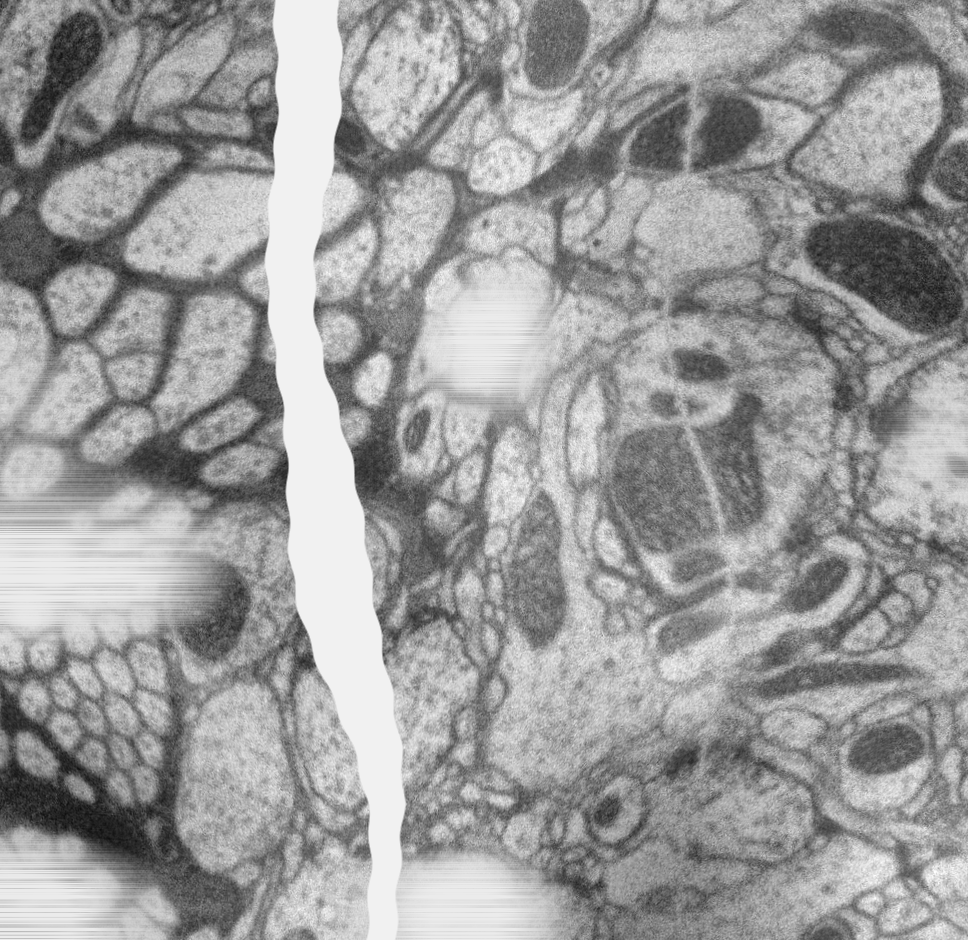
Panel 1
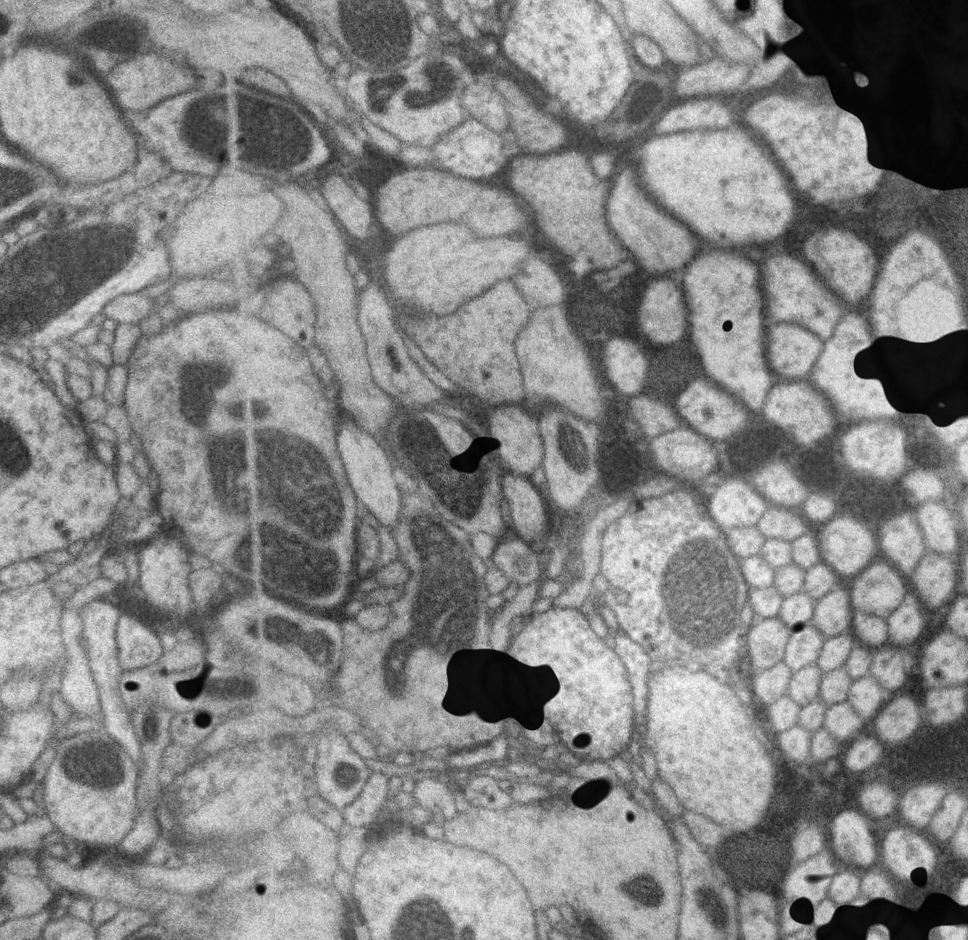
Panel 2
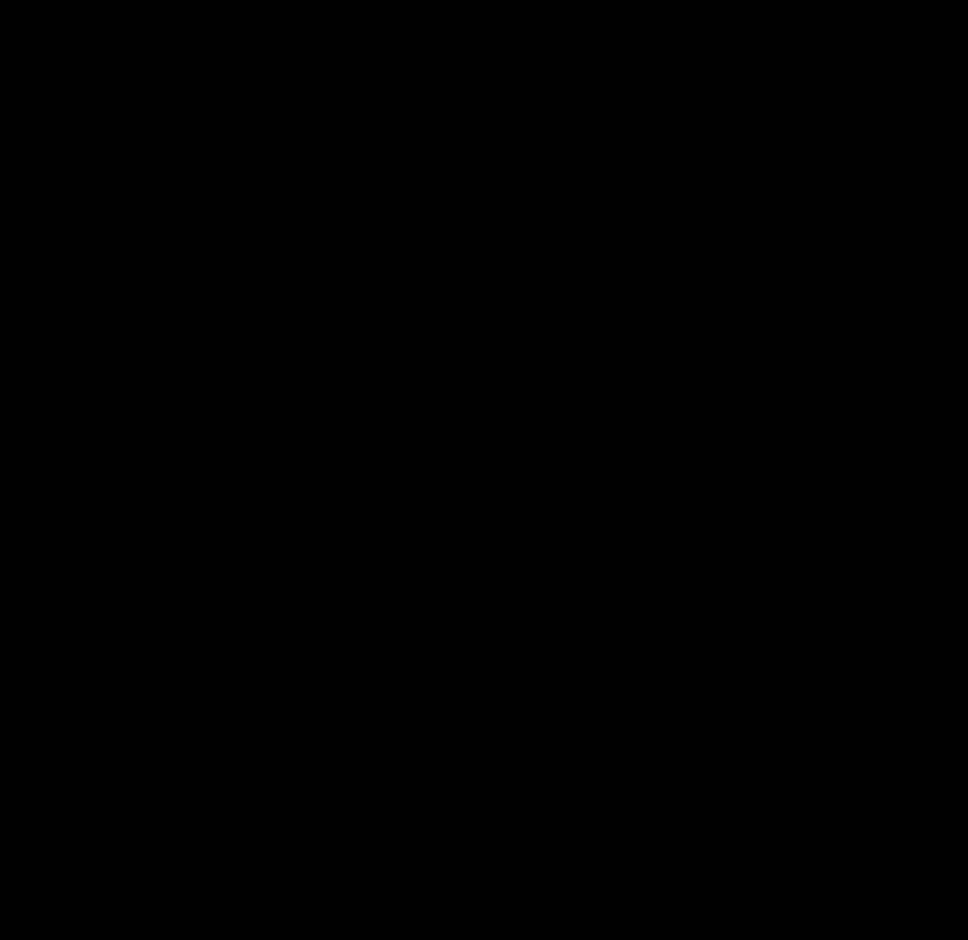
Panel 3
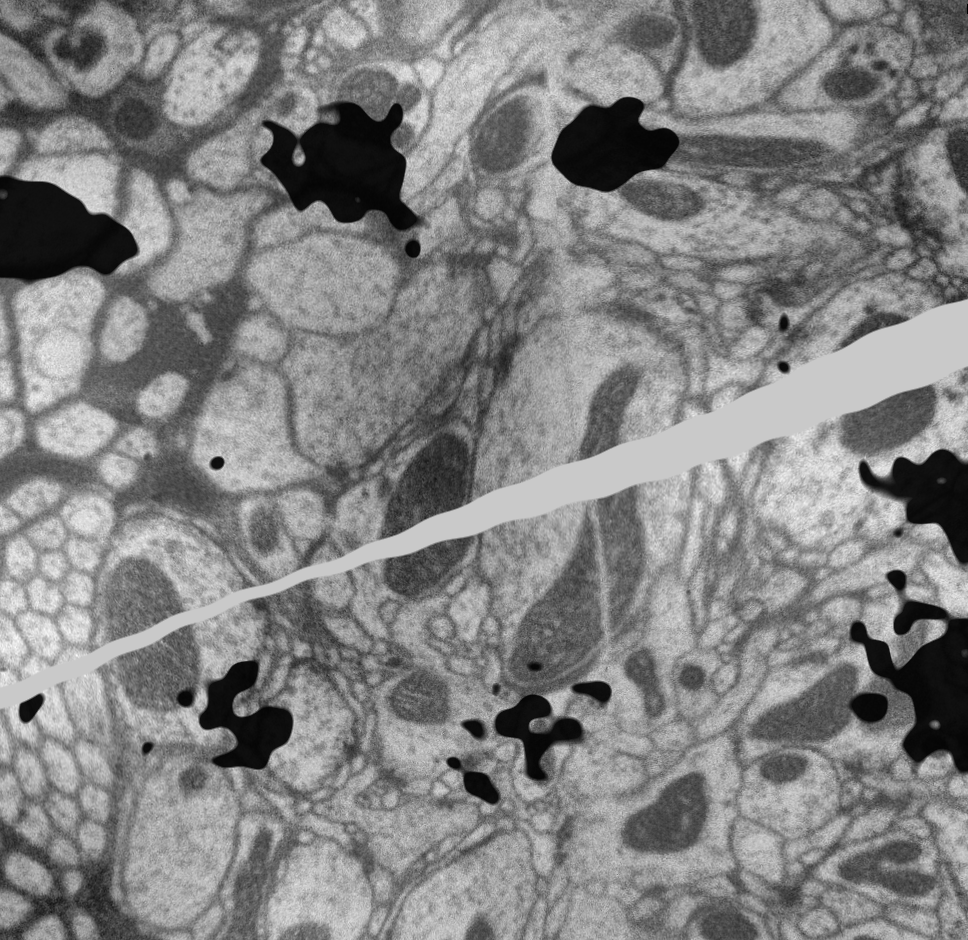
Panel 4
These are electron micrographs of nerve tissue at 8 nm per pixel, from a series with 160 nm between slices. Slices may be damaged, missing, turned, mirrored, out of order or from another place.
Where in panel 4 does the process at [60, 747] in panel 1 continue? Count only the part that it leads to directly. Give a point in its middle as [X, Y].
[0, 795]

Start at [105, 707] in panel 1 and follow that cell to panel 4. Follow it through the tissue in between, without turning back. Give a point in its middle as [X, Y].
[59, 768]

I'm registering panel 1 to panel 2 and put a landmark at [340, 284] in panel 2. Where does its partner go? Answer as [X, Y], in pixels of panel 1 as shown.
[575, 291]

